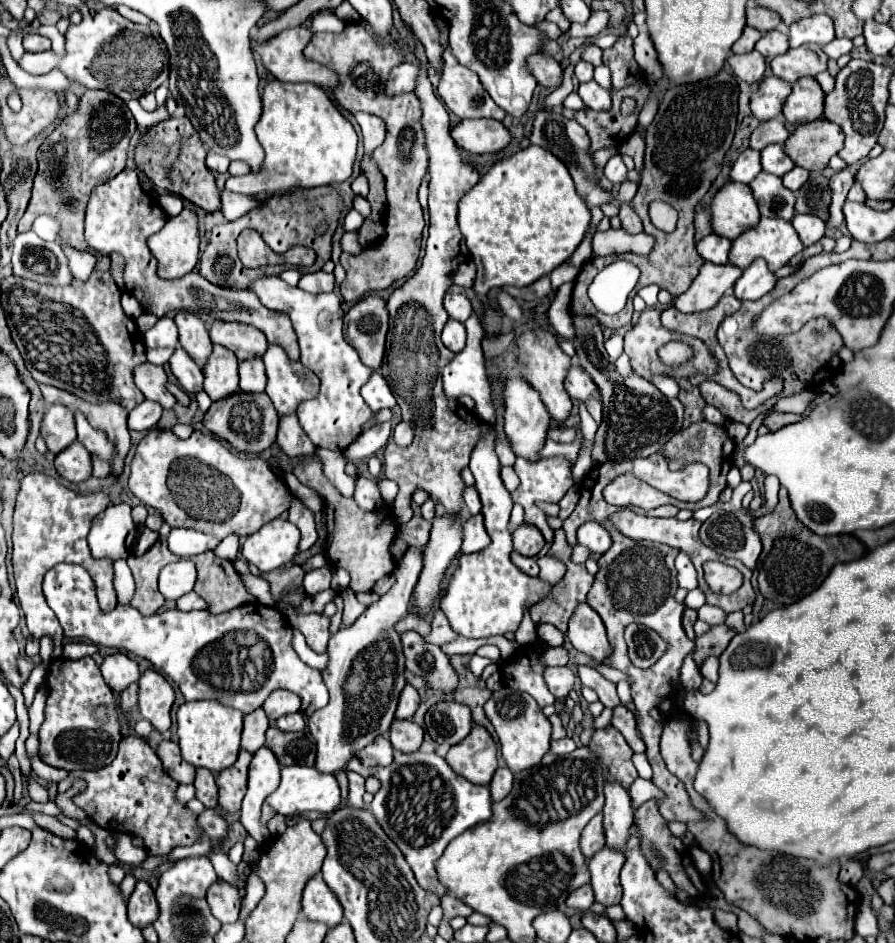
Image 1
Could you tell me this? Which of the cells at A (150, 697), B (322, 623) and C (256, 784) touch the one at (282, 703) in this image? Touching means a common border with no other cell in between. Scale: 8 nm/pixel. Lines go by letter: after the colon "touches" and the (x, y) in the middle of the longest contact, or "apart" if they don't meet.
A: apart
B: apart
C: apart

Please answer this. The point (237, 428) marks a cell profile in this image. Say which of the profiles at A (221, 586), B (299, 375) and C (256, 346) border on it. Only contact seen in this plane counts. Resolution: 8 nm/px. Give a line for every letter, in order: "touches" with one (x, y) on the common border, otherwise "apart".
A: apart
B: touches (272, 403)
C: apart

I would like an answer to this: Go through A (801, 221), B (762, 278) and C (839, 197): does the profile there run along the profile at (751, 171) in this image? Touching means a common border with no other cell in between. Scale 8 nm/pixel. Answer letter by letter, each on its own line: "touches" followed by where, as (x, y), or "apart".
A: apart
B: apart
C: apart

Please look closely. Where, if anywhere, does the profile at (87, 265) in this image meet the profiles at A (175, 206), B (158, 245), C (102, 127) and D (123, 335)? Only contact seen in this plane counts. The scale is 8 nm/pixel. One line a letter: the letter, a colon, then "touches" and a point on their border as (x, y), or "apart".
A: apart
B: apart
C: touches (72, 247)
D: touches (84, 279)

